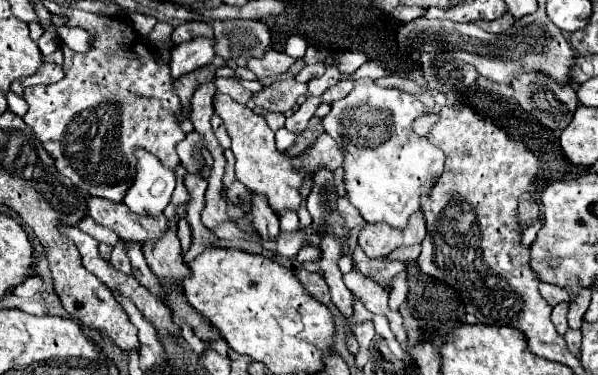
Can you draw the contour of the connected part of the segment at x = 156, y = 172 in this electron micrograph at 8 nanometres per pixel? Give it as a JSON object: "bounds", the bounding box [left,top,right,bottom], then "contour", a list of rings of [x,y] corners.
{"bounds":[123,149,175,215],"contour":[[[135,149],[135,179],[127,189],[123,203],[145,215],[159,215],[171,201],[175,173],[159,163],[147,149]]]}

